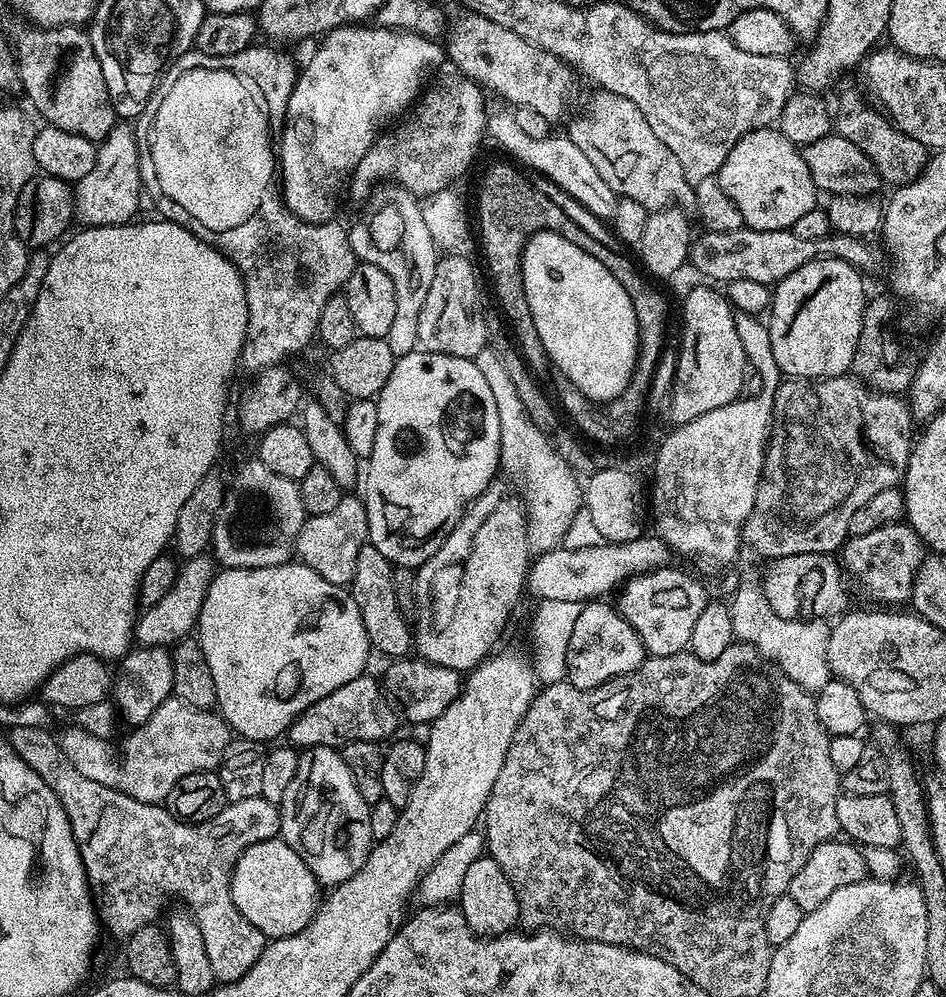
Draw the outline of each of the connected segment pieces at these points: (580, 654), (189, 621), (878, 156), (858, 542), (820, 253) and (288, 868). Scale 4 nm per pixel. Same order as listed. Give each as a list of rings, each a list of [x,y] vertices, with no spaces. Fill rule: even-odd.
[[[588,602],[583,605],[581,614],[571,631],[566,649],[565,677],[567,683],[585,692],[591,688],[605,686],[633,672],[646,658],[644,643],[626,618],[620,616],[615,607],[604,602]]]
[[[201,554],[185,559],[179,565],[176,584],[170,586],[170,594],[166,594],[166,598],[162,598],[162,602],[144,608],[139,613],[134,629],[135,643],[145,648],[158,648],[172,646],[191,637],[196,627],[196,621],[200,618],[202,602],[206,602],[206,594],[210,590],[212,577],[216,575],[217,571],[217,565],[211,555]]]
[[[846,89],[840,96],[840,116],[838,112],[834,120],[835,131],[842,138],[854,142],[854,146],[858,146],[858,150],[870,158],[885,185],[899,186],[917,180],[929,162],[930,149],[910,138],[910,134],[898,130],[879,107],[869,104],[854,89]]]
[[[906,522],[878,526],[870,534],[849,535],[842,549],[842,568],[869,592],[877,596],[884,606],[900,606],[912,595],[914,574],[922,566],[926,555],[926,545],[913,528]]]
[[[743,226],[741,228],[738,228],[736,231],[724,231],[724,232],[704,232],[703,235],[698,239],[698,237],[691,243],[690,253],[689,253],[689,263],[693,264],[693,266],[709,281],[718,283],[718,284],[729,284],[736,280],[754,280],[756,282],[764,283],[769,286],[774,286],[778,284],[782,278],[788,277],[790,274],[794,272],[794,270],[800,269],[802,266],[806,264],[806,262],[814,261],[821,258],[827,258],[827,259],[836,259],[836,260],[842,260],[847,262],[847,264],[852,264],[854,267],[858,268],[862,272],[867,272],[867,270],[872,270],[879,266],[882,258],[884,259],[881,247],[876,243],[876,245],[872,244],[873,241],[856,237],[852,235],[842,235],[837,232],[830,232],[827,236],[823,236],[820,239],[806,239],[801,238],[798,235],[794,234],[791,229],[784,229],[782,231],[755,231],[753,228],[749,228],[747,226]]]
[[[283,838],[263,840],[236,859],[230,882],[234,906],[265,938],[293,936],[311,922],[322,899],[322,885]]]

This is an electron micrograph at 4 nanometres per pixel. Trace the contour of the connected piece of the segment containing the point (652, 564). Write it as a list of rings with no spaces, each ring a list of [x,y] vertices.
[[[642,534],[638,539],[632,539],[630,542],[622,544],[606,542],[601,546],[580,549],[568,549],[561,546],[552,551],[539,553],[533,559],[526,577],[526,590],[533,599],[539,601],[562,600],[585,603],[603,597],[600,595],[606,594],[612,589],[615,591],[620,585],[623,585],[625,580],[635,576],[637,572],[652,571],[667,565],[669,563],[668,558],[671,556],[672,552],[667,545],[652,534]]]

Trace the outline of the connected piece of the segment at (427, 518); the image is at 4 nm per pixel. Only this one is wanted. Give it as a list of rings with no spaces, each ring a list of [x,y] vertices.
[[[417,350],[405,356],[395,357],[393,373],[387,378],[376,400],[378,410],[378,438],[374,438],[374,450],[367,457],[368,473],[363,473],[364,492],[362,499],[366,518],[368,519],[368,543],[373,544],[393,566],[400,564],[409,570],[415,570],[421,564],[425,564],[432,555],[439,550],[442,542],[458,526],[458,522],[468,510],[468,505],[474,503],[484,493],[488,485],[497,479],[500,465],[500,427],[498,426],[498,406],[494,406],[494,398],[490,391],[490,385],[486,378],[482,378],[482,370],[478,370],[475,359],[467,360],[450,354],[438,354],[437,352],[425,352]]]

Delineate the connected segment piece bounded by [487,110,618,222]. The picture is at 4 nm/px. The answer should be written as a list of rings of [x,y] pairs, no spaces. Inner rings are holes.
[[[508,110],[496,113],[493,111],[489,115],[487,133],[513,156],[509,156],[513,161],[519,162],[525,169],[533,168],[534,171],[541,172],[546,179],[553,180],[566,195],[573,196],[590,215],[597,216],[604,222],[611,221],[618,199],[616,192],[610,190],[606,182],[602,182],[602,174],[594,170],[593,164],[586,159],[586,154],[582,154],[582,150],[578,150],[578,146],[574,146],[574,142],[569,140],[567,135],[550,134],[546,138],[530,138],[519,128],[518,122],[514,122],[512,112]]]

